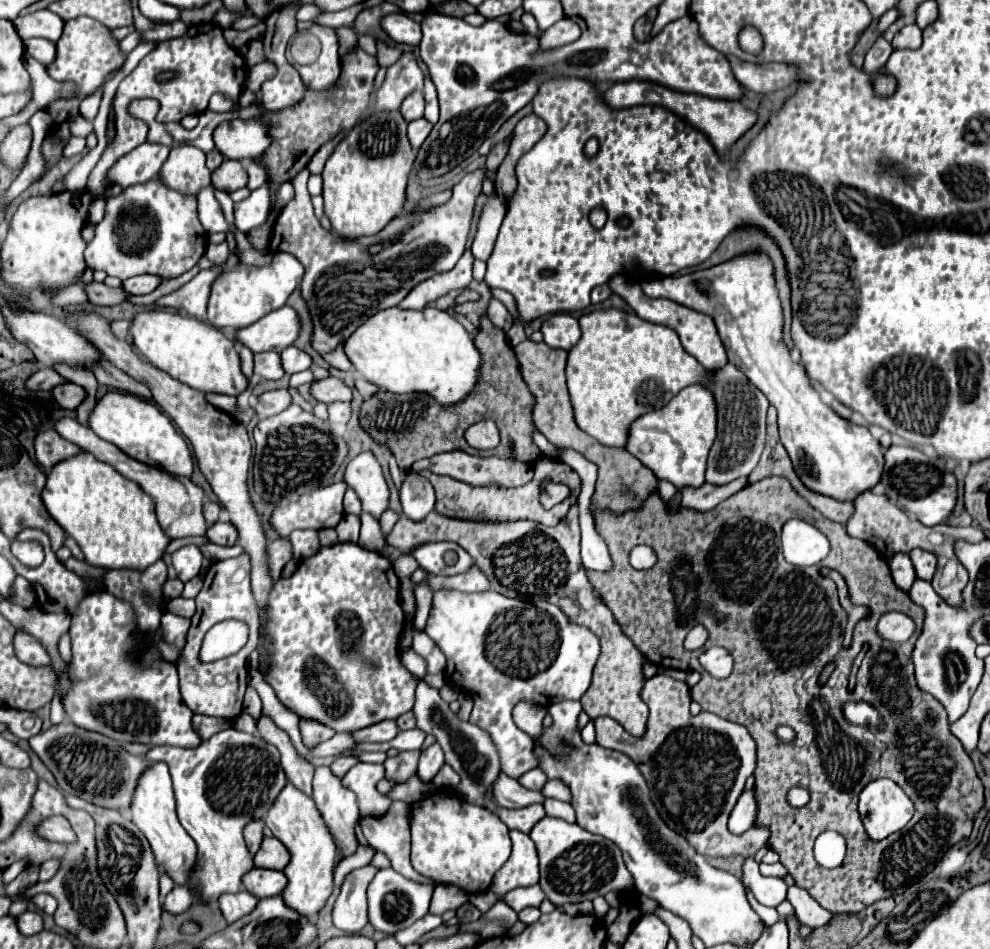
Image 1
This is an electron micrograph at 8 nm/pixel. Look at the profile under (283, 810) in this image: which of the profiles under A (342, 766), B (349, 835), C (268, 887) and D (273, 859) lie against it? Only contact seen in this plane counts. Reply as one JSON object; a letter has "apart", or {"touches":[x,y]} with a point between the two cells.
{"A":"apart","B":{"touches":[326,824]},"C":{"touches":[287,882]},"D":{"touches":[287,849]}}

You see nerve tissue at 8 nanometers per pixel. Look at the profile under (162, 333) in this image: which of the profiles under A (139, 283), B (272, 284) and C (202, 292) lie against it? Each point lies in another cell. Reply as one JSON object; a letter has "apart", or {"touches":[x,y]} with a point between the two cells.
{"A":"apart","B":{"touches":[215,326]},"C":{"touches":[197,318]}}

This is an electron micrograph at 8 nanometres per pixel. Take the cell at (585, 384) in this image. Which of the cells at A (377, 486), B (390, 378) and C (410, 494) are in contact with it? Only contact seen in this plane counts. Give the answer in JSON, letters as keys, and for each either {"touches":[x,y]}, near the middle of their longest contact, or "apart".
{"A":"apart","B":"apart","C":"apart"}

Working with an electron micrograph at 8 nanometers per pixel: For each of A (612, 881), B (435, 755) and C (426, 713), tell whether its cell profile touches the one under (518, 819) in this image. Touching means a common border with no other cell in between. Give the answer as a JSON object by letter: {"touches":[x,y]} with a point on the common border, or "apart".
{"A":{"touches":[536,823]},"B":"apart","C":{"touches":[484,796]}}

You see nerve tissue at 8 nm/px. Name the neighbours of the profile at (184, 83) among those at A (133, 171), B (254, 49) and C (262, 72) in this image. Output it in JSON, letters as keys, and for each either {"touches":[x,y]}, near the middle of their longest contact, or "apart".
{"A":{"touches":[119,158]},"B":{"touches":[245,61]},"C":{"touches":[246,78]}}

